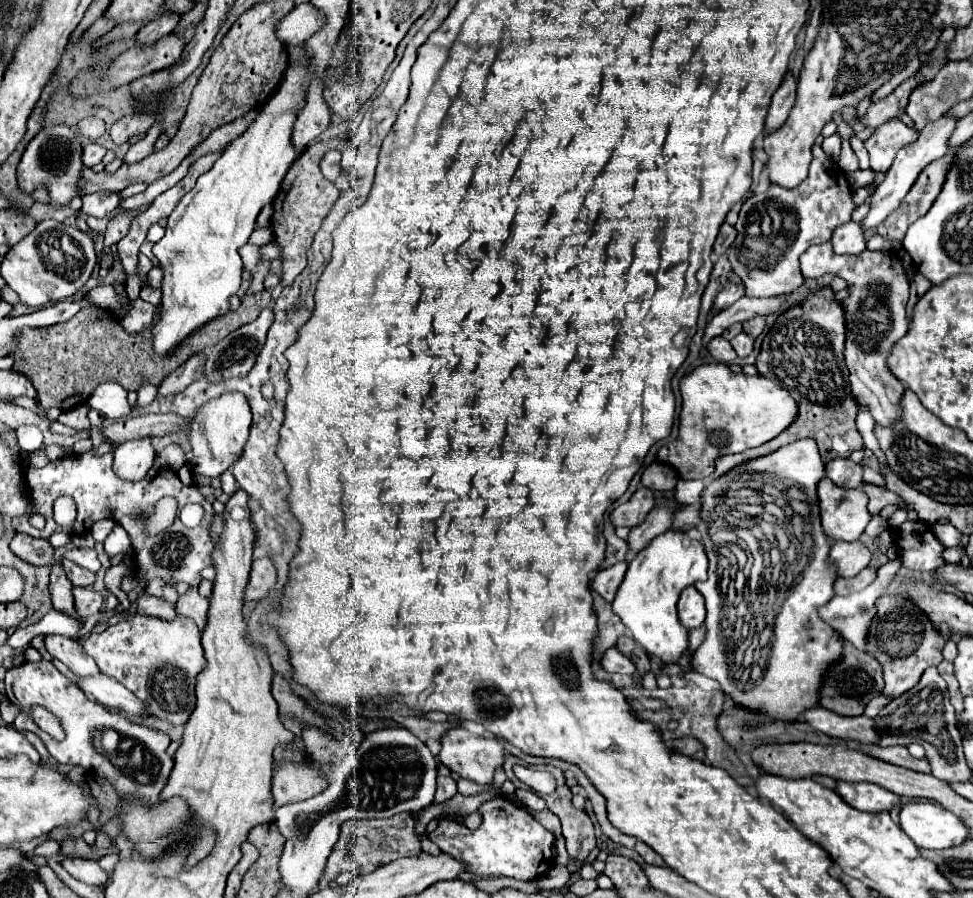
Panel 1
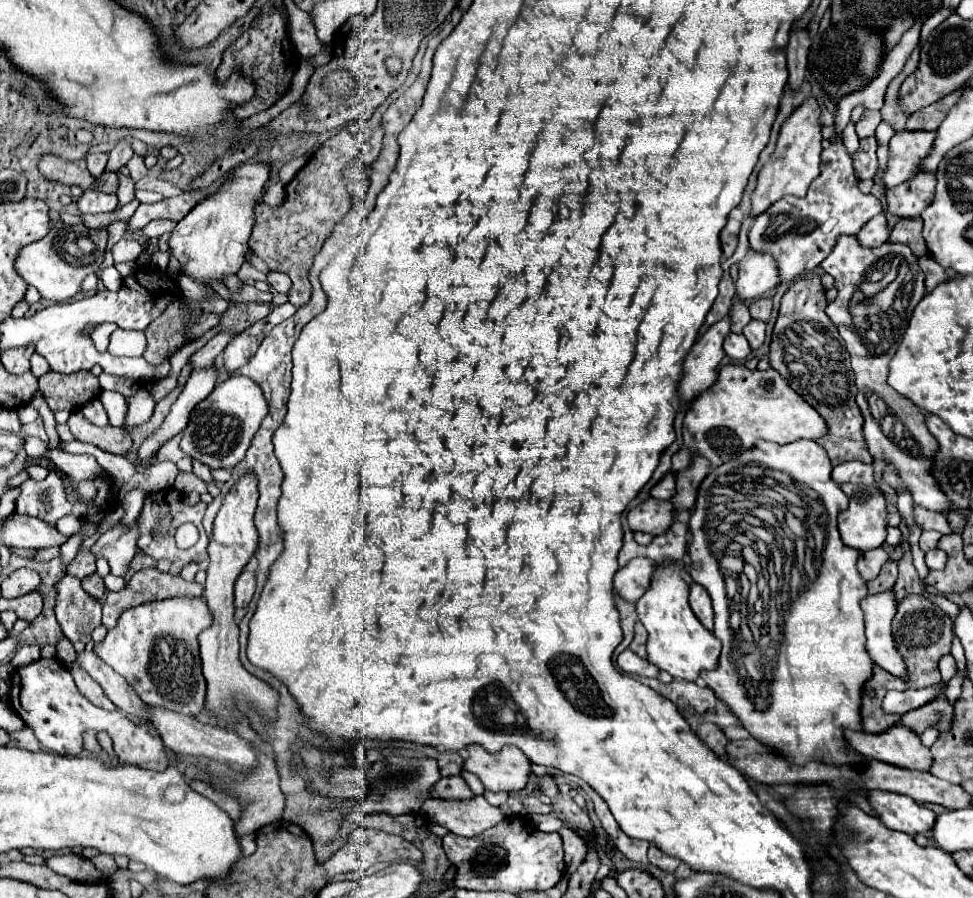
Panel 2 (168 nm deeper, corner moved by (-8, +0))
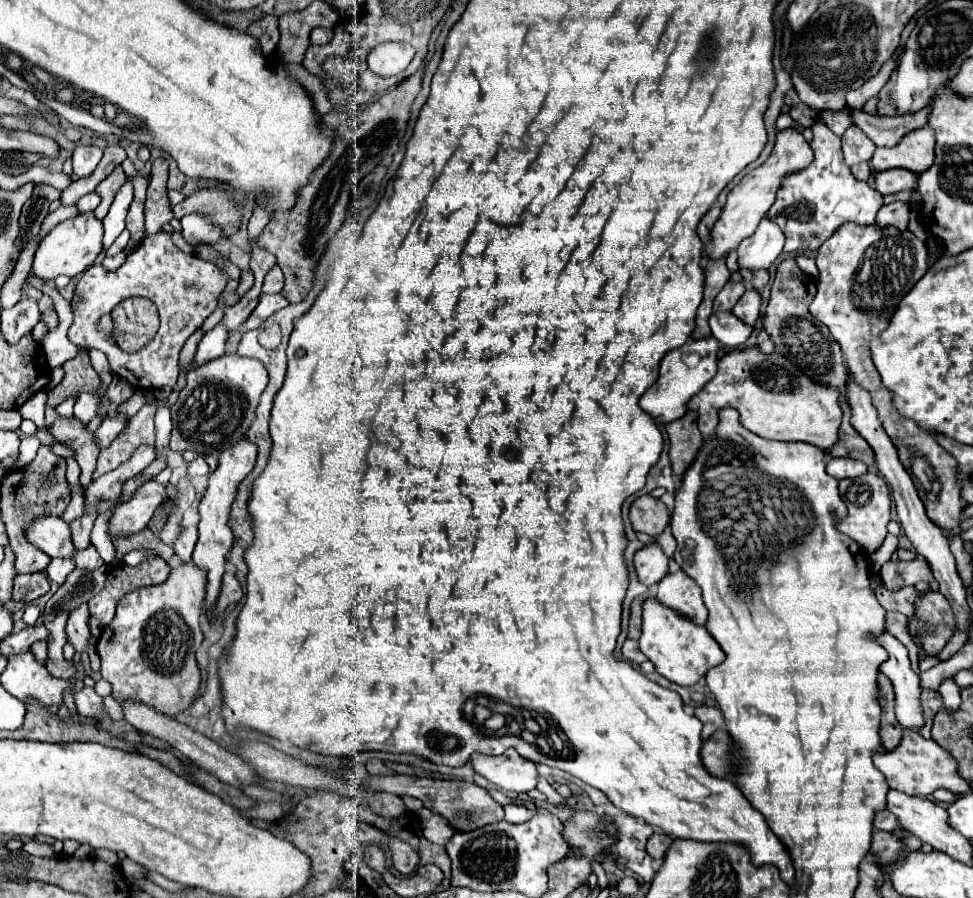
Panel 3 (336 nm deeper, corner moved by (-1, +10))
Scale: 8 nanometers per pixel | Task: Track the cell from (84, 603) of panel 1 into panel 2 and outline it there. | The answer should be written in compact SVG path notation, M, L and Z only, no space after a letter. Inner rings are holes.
M93 573L93 575L89 575L89 577L85 577L85 579L83 579L83 589L85 589L89 595L97 597L97 599L101 599L101 597L105 595L103 579L101 579L97 573Z

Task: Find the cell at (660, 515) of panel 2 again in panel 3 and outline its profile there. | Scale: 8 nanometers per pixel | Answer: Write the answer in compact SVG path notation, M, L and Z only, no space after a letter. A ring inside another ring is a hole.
M642 495L630 505L630 521L634 531L644 531L650 537L658 537L670 521L670 511L660 499Z

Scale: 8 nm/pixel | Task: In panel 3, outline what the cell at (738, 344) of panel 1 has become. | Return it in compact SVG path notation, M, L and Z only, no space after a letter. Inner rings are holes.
M748 289L742 299L736 303L736 307L732 309L732 313L744 321L746 325L754 327L758 315L760 315L760 293L756 293L754 289Z

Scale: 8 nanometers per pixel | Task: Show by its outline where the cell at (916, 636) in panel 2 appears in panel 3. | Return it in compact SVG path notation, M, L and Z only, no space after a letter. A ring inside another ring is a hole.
M924 593L916 597L914 617L908 621L908 631L920 641L920 651L938 655L950 635L956 631L952 609L942 593Z

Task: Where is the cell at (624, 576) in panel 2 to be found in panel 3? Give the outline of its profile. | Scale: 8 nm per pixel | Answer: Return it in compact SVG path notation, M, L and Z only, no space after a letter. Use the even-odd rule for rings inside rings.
M658 543L644 545L636 555L634 555L634 571L640 579L640 583L652 587L656 585L668 569L668 557L662 553L662 547Z

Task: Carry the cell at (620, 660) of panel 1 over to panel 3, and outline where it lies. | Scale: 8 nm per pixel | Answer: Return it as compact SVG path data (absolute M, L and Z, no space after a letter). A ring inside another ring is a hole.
M626 639L624 647L622 647L622 655L626 661L634 663L634 665L640 665L646 661L646 657L642 655L642 651L638 649L638 641L632 641L632 639Z

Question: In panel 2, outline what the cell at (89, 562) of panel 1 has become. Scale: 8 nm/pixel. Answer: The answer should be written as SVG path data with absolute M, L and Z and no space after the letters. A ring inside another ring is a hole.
M139 517L131 527L119 523L107 533L103 533L91 551L95 555L103 555L109 561L109 567L115 575L125 577L129 563L137 553L137 539L139 539Z

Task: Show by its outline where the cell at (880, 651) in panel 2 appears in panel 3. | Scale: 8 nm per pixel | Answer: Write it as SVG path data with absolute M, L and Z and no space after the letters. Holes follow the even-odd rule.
M888 631L872 637L884 645L888 659L880 665L880 671L892 681L896 691L896 717L904 729L920 729L924 725L920 707L920 683L918 675L910 667L906 647Z

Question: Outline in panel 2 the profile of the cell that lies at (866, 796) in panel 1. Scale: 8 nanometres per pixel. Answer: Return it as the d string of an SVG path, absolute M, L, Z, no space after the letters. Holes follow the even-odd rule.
M871 791L867 797L869 797L871 807L879 813L879 819L889 829L907 833L911 837L925 835L929 841L933 841L931 827L935 825L937 815L931 809L917 805L907 795L897 795L897 793Z

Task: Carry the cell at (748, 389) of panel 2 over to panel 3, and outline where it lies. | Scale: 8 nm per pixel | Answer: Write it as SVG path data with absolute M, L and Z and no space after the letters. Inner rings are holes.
M750 347L726 353L720 359L716 377L706 383L696 397L692 397L692 405L688 403L688 409L698 415L698 429L704 441L716 439L718 413L726 407L734 407L738 413L742 413L742 425L764 439L806 441L820 449L828 449L838 441L838 427L842 421L842 409L836 395L836 389L828 389L806 379L780 353L774 351L764 355L758 351L758 347Z

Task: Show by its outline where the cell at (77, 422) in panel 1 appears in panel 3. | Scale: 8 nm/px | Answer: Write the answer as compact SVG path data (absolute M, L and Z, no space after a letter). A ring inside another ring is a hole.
M76 417L58 419L50 427L50 431L56 437L56 441L66 443L66 445L70 445L74 449L74 457L82 467L80 483L90 485L92 473L94 473L94 467L96 467L96 459L98 459L98 453L100 453L100 447L96 443L94 433L88 431L88 427Z

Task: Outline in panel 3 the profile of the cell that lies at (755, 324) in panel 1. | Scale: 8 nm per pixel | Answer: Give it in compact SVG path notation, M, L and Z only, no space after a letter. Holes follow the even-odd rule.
M742 271L742 277L748 287L760 291L768 283L768 271Z

